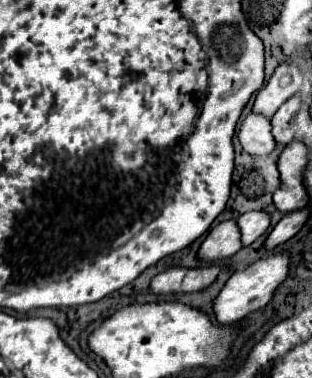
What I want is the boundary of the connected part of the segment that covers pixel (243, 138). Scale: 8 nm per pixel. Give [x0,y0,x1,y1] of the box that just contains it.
[239,111,275,155]

